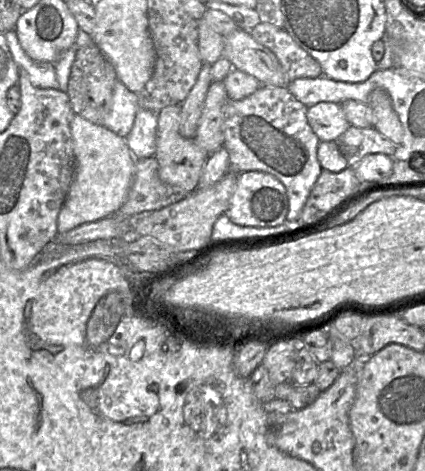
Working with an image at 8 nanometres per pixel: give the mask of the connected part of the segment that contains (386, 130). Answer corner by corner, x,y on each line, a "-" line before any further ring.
374,89
366,102
372,112
372,127
396,145
401,145
404,137
399,117
392,107
386,90

